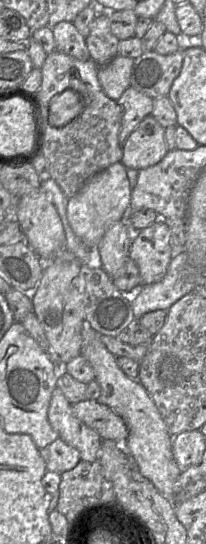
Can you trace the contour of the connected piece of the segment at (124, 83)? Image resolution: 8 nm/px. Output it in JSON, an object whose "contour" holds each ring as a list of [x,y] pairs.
{"contour":[[[116,55],[105,65],[98,65],[98,80],[105,94],[117,101],[130,87],[134,59]]]}

